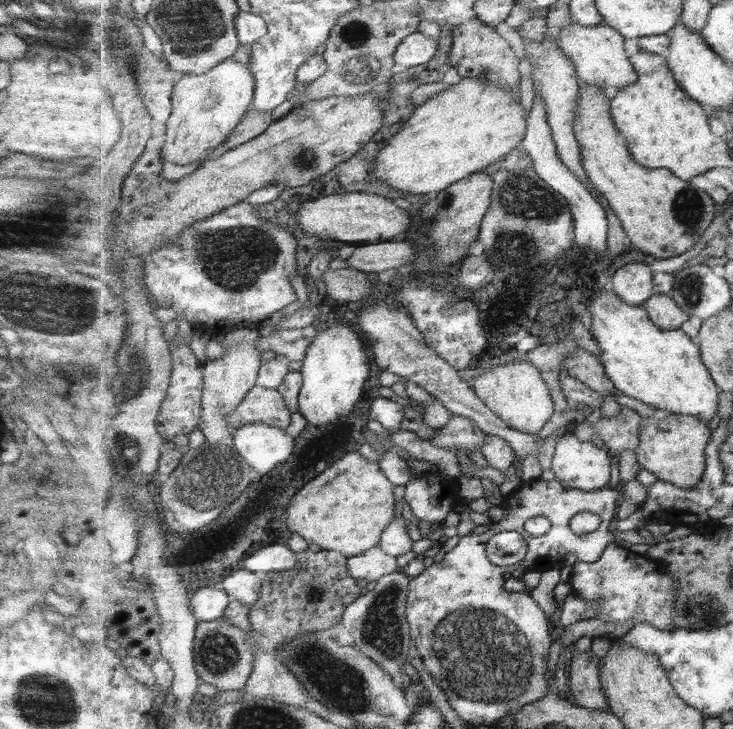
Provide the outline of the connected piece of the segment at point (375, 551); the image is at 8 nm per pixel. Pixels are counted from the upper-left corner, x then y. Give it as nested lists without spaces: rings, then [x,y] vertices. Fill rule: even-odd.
[[[381,546],[373,547],[371,550],[348,558],[349,575],[355,577],[364,586],[369,587],[375,584],[382,576],[398,572],[397,556],[387,554]]]

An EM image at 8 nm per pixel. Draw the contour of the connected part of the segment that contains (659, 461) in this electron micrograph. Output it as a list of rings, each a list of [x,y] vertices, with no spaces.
[[[669,414],[663,419],[647,417],[641,424],[641,444],[634,452],[642,468],[650,470],[659,479],[680,485],[681,488],[695,488],[705,476],[708,462],[705,450],[711,436],[709,422],[697,416]]]

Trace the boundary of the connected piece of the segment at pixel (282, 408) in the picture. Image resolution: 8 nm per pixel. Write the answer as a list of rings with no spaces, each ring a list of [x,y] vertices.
[[[255,385],[241,405],[229,413],[227,422],[233,430],[245,424],[271,424],[286,429],[292,423],[292,415],[279,390]]]

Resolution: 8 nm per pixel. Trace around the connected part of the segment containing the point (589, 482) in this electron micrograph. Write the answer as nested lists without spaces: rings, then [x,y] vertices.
[[[574,430],[564,434],[556,444],[552,469],[556,472],[556,479],[561,481],[565,488],[578,488],[584,492],[594,492],[609,486],[611,462],[615,460],[616,457],[607,448],[604,446],[599,448],[591,441],[581,440]]]

